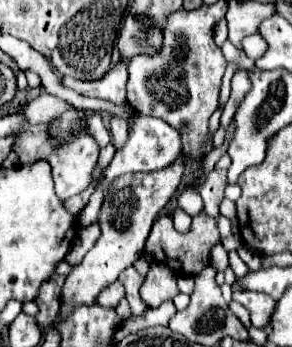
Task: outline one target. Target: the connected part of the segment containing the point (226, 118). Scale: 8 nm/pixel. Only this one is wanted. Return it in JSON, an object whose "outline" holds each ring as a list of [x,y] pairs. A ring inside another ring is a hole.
{"outline":[[[239,69],[231,80],[231,96],[225,105],[223,114],[220,118],[220,126],[224,128],[224,130],[229,126],[239,102],[243,100],[250,88],[251,82],[249,80],[249,70]]]}

